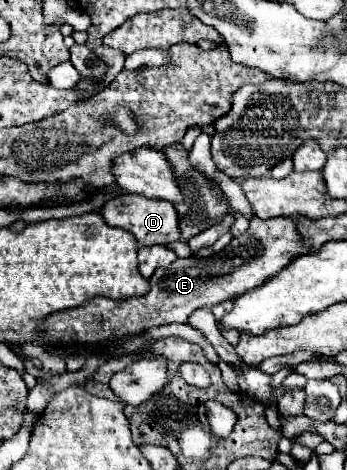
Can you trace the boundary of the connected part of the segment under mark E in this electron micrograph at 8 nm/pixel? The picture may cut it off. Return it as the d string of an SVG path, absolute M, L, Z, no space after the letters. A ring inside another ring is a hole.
M252 217L248 231L242 237L234 237L224 251L210 257L192 255L186 259L176 259L168 269L158 269L152 275L150 291L144 297L124 301L94 297L82 307L50 315L42 325L46 333L42 343L102 343L128 333L144 333L158 325L186 323L194 309L212 309L214 305L220 305L224 301L230 301L232 297L244 295L246 291L260 287L306 251L308 245L302 241L296 219Z

